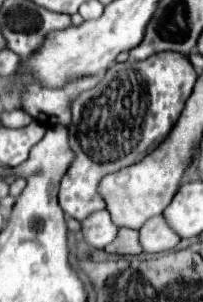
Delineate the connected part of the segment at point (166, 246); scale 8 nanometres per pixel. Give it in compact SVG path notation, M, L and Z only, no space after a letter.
M157 215L153 219L149 219L141 229L141 245L145 249L145 253L163 253L163 251L171 251L179 245L181 237L169 227L167 219L163 215Z

